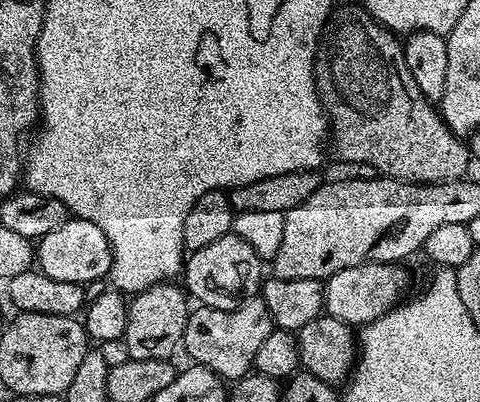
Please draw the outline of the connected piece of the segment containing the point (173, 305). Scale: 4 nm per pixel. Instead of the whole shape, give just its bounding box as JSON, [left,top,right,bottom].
[123,284,189,361]

